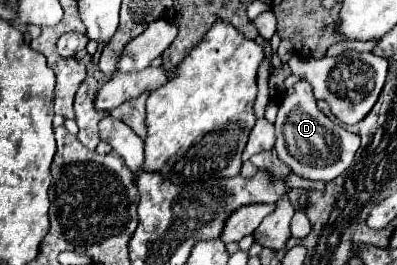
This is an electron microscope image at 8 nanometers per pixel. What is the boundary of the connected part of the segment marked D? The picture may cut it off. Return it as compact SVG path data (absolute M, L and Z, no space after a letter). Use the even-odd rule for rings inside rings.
M300 79L294 87L290 87L280 103L278 117L276 117L276 151L286 165L290 165L292 173L302 179L330 183L342 171L350 167L354 155L360 147L360 137L346 131L344 127L330 121L318 107L312 95L310 85Z

